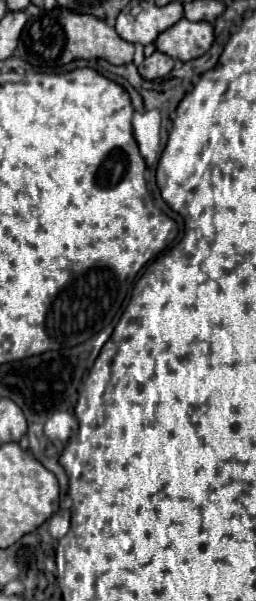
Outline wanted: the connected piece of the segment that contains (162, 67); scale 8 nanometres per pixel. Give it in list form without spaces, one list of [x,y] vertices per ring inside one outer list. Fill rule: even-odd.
[[[156,50],[152,56],[144,58],[144,62],[138,66],[138,70],[140,70],[142,78],[154,80],[154,78],[166,76],[174,68],[174,64],[176,64],[174,58],[170,58],[168,54],[162,54],[162,52]]]

